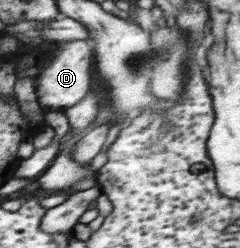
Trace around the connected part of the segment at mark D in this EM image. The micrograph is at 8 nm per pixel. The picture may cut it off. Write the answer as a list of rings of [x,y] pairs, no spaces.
[[[70,40],[62,42],[60,51],[52,60],[48,60],[48,65],[35,86],[38,103],[47,113],[56,111],[68,111],[76,104],[80,103],[88,94],[92,85],[92,55],[93,46],[88,40]]]

